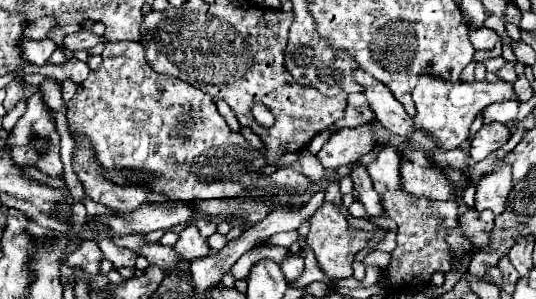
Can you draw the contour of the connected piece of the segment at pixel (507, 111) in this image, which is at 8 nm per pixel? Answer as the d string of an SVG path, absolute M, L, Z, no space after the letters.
M510 99L508 103L494 103L492 107L486 107L484 109L484 123L490 123L490 121L506 123L506 121L516 119L518 105L520 105L518 99Z

